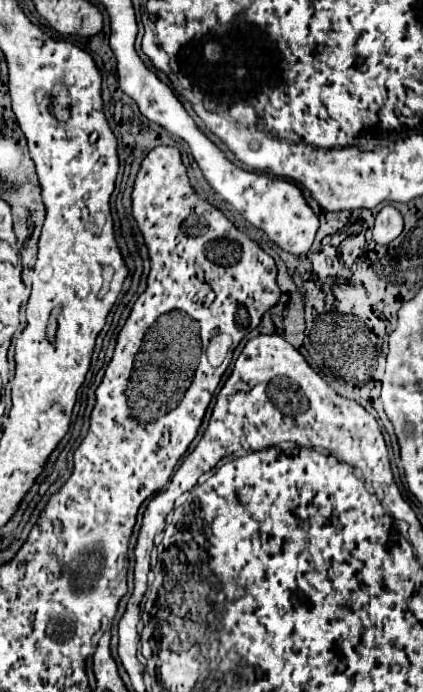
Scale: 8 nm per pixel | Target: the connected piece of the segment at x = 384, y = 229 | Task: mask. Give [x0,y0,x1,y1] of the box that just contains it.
[374,205,404,243]

